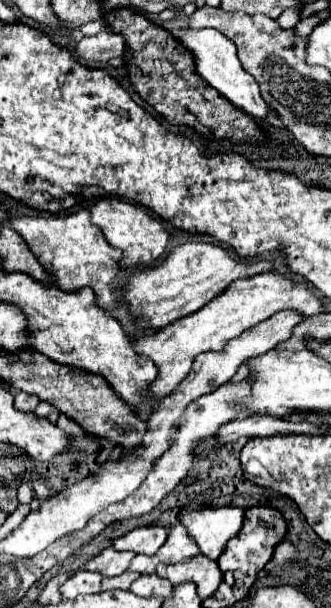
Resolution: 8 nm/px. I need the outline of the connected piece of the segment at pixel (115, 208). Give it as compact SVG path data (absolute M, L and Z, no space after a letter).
M103 198L97 204L93 204L91 206L91 222L101 228L101 232L105 234L105 240L113 248L123 250L123 254L125 254L125 258L121 260L123 268L153 266L165 254L167 244L169 244L169 232L163 228L159 218L151 216L141 206L119 200L119 198Z

